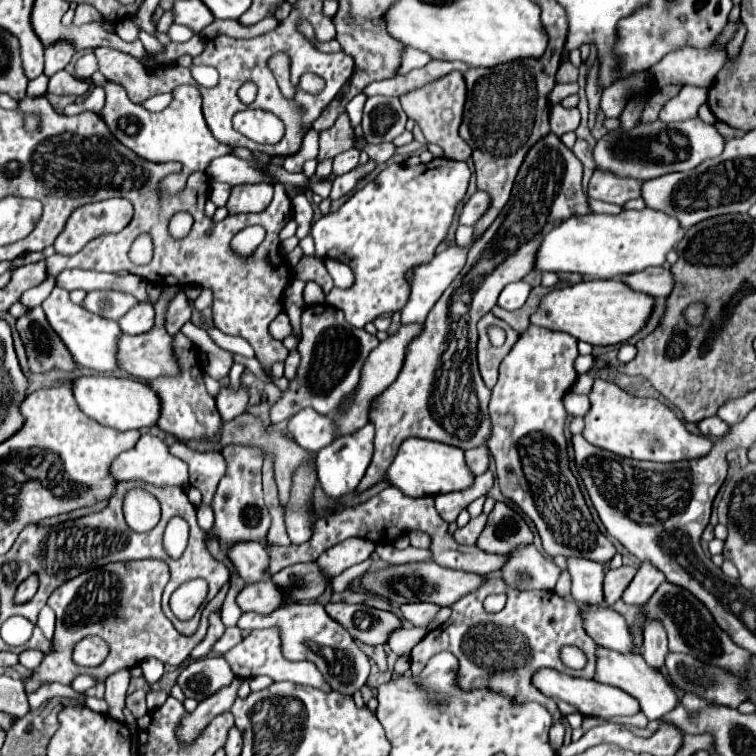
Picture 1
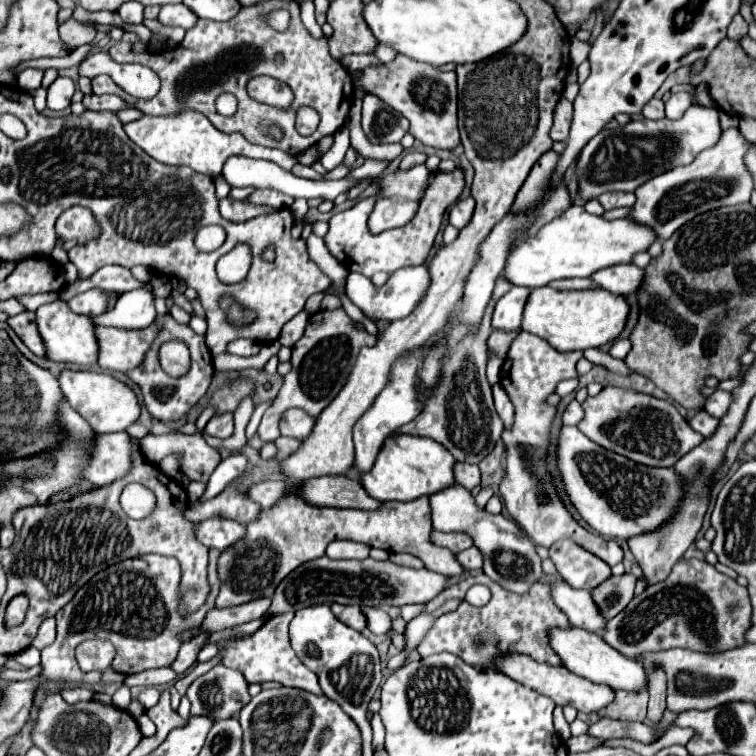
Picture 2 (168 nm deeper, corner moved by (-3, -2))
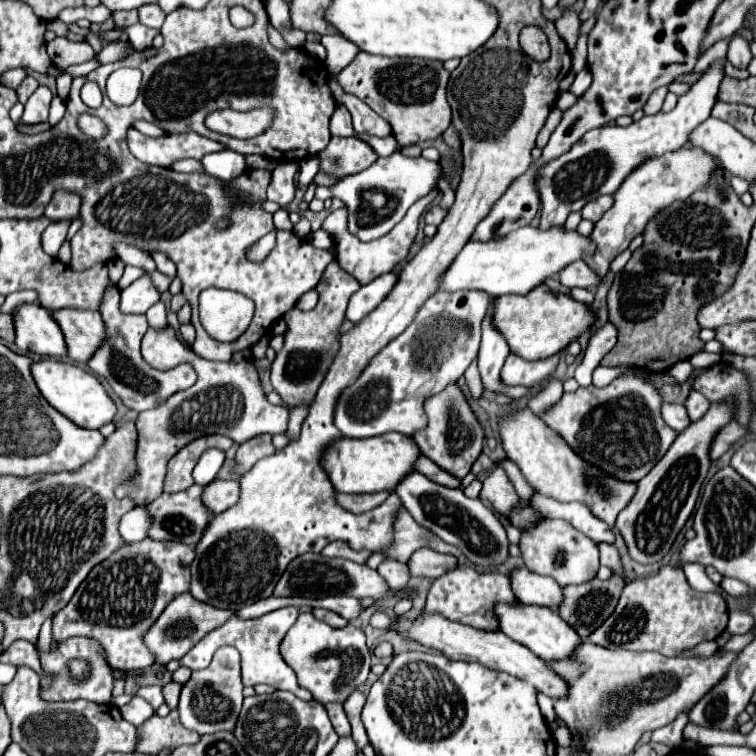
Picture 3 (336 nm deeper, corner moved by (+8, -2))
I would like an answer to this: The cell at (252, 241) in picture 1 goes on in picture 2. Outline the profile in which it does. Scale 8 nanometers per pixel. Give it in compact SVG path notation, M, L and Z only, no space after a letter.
M236 244L232 252L222 256L216 264L218 278L222 282L240 282L246 278L252 266L252 250L248 244Z

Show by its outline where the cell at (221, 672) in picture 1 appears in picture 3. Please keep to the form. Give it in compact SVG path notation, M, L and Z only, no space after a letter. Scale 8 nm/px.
M223 646L215 654L215 660L201 670L193 672L189 682L181 690L179 698L179 722L187 730L195 730L199 734L215 734L215 732L233 732L239 712L243 704L243 684L239 674L239 652L233 646Z

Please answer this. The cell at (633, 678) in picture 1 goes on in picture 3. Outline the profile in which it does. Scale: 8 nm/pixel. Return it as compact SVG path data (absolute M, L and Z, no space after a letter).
M497 602L495 604L495 614L499 620L499 630L507 634L511 640L527 646L531 652L535 652L541 660L557 660L571 656L577 650L577 644L581 638L561 620L559 612L547 606L535 606L535 604L507 604L507 602Z

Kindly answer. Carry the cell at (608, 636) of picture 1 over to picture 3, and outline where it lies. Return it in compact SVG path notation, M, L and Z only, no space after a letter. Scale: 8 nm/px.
M515 568L509 572L509 580L515 598L523 604L557 608L561 602L561 586L551 576L539 576L527 568Z

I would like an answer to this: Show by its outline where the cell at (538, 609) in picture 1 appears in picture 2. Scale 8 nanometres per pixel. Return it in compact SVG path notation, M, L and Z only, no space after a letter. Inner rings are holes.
M478 574L478 576L470 576L466 580L460 580L458 584L448 586L436 600L426 604L426 608L428 608L426 612L440 608L446 600L452 600L452 598L460 600L460 604L454 612L446 612L434 622L432 630L426 634L426 638L418 646L418 652L422 658L448 650L478 670L500 672L494 662L498 656L526 654L538 662L562 666L560 656L556 656L556 652L550 646L550 630L552 628L572 628L572 624L568 622L564 612L554 604L548 584L544 584L544 582L534 584L532 592L528 592L528 596L516 596L512 592L504 592L504 588L500 588L500 584L488 580L486 574ZM474 584L484 584L492 592L490 602L482 608L476 608L464 600L468 588Z

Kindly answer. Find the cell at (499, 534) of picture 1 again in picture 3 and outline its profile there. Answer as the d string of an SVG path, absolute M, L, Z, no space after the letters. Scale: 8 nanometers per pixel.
M421 548L417 552L413 552L413 556L407 562L409 568L409 576L423 576L423 578L437 578L441 576L441 572L445 572L445 568L451 568L453 564L457 564L455 556L449 554L439 554L431 548Z

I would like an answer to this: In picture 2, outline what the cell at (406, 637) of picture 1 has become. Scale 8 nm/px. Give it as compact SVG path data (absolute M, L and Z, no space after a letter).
M362 608L362 612L368 616L368 630L372 634L388 634L392 630L392 620L384 610Z

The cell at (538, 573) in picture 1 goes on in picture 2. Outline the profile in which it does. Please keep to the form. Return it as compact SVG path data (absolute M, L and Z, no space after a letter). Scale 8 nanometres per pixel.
M460 484L446 488L444 492L436 492L430 498L432 504L432 524L438 532L468 532L474 540L474 546L484 552L484 574L500 584L504 590L514 594L526 594L534 582L542 580L542 562L536 554L534 542L530 536L510 518L502 514L488 514L486 510L476 508L472 494Z

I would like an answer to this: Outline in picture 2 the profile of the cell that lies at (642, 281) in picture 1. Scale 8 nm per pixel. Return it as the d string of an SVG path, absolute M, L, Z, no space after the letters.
M620 264L616 268L604 268L604 272L596 272L596 276L592 276L592 280L614 292L614 294L632 294L636 292L644 280L646 280L646 270L634 266L634 264Z

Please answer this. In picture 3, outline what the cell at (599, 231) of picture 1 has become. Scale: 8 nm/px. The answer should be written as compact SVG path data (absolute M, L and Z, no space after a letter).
M525 226L517 232L509 232L487 242L469 240L455 256L453 264L443 272L439 290L483 290L489 296L527 294L535 286L543 284L545 278L557 278L557 272L565 268L565 264L581 260L585 254L593 254L593 244L589 238L577 234L575 230L567 232L565 228L551 228L541 232L539 228Z

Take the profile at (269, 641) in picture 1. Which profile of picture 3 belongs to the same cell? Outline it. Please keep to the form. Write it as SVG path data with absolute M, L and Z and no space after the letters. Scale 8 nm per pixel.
M283 608L283 610L277 610L277 612L271 612L271 614L265 614L265 616L259 616L259 618L253 618L253 620L241 620L239 616L231 616L223 626L211 630L209 634L205 634L201 638L201 642L197 646L193 646L191 652L187 652L179 664L189 668L189 670L203 670L209 666L209 660L213 658L213 652L221 646L235 646L241 654L241 676L243 676L243 686L257 686L257 684L271 684L275 686L277 690L287 690L287 692L293 692L297 698L301 700L311 700L311 692L301 688L299 682L297 682L297 676L293 672L293 668L289 668L289 664L285 664L281 660L281 654L279 654L279 644L283 640L283 636L287 634L287 630L295 624L299 616L299 610L297 608Z

